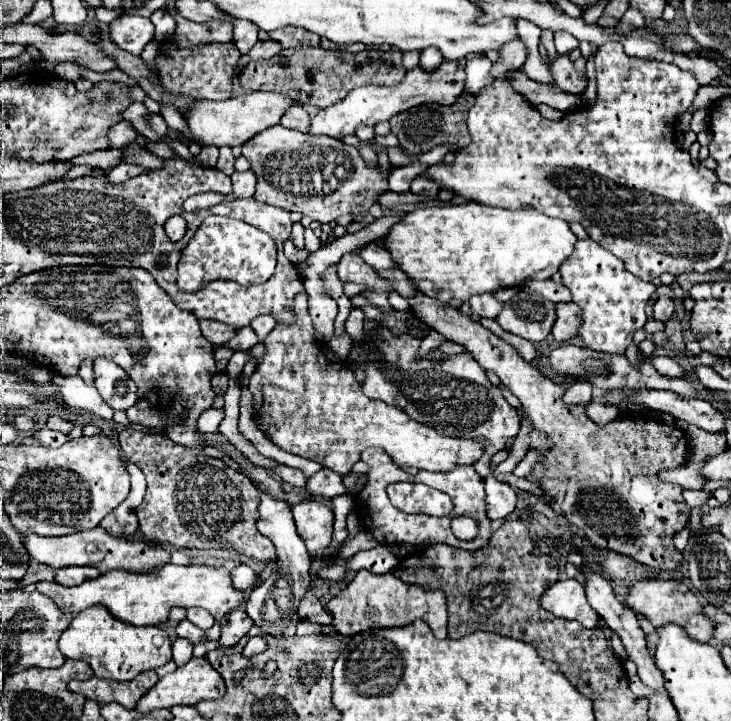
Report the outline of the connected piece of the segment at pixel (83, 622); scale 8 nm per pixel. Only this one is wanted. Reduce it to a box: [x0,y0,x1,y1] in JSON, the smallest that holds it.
[59,604,171,680]

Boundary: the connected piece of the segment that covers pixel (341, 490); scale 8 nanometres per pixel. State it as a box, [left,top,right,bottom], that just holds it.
[305,468,347,500]

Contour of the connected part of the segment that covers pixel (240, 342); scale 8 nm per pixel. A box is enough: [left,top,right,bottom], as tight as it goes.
[225,326,259,350]

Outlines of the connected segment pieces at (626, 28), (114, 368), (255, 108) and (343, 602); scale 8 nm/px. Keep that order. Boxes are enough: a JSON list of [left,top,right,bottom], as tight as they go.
[[613,7,645,34],[93,358,127,410],[181,92,295,146],[327,570,447,638]]

